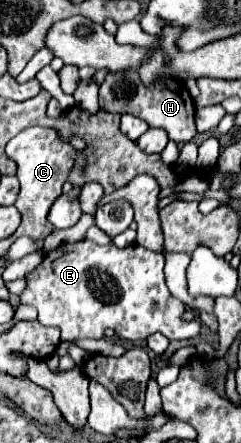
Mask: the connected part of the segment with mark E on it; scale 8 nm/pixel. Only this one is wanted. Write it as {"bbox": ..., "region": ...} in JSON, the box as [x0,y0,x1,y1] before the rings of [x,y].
{"bbox":[20,240,200,342],"region":[[[92,240],[60,244],[56,250],[46,252],[42,262],[26,274],[26,290],[20,294],[20,300],[22,304],[38,308],[40,324],[60,328],[64,342],[80,338],[102,338],[104,330],[108,328],[112,328],[118,338],[126,340],[146,340],[156,332],[164,334],[168,340],[182,340],[194,338],[200,330],[196,320],[182,320],[186,306],[178,298],[174,298],[166,286],[162,252],[152,252],[138,244],[126,248],[116,248],[114,244],[98,246]]]}

